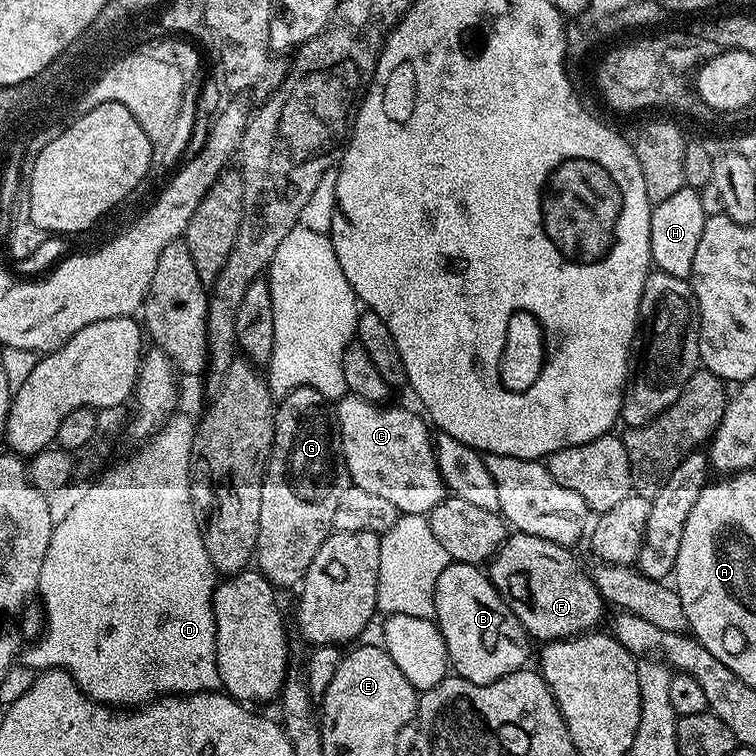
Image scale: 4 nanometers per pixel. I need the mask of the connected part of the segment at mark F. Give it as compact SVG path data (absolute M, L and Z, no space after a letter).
M513 531L487 565L492 585L533 641L567 640L601 627L606 602L591 575L580 569L572 552L575 551L563 544Z

